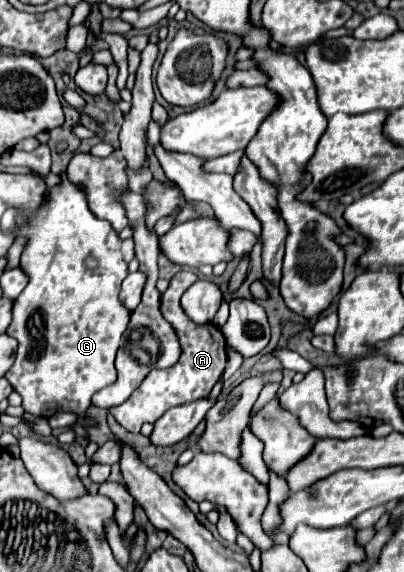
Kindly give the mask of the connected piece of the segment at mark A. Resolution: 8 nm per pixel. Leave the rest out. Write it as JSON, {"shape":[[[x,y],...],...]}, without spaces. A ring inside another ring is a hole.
{"shape":[[[178,272],[172,280],[168,290],[162,294],[162,314],[164,318],[174,326],[180,344],[182,344],[182,356],[180,360],[166,370],[154,370],[150,372],[150,376],[146,376],[146,380],[142,382],[142,386],[138,388],[138,392],[134,392],[134,396],[120,404],[114,406],[110,412],[114,414],[114,418],[132,434],[140,432],[140,426],[144,422],[154,424],[166,410],[186,404],[190,400],[200,400],[202,396],[208,396],[214,388],[214,384],[220,380],[224,366],[226,366],[226,340],[222,336],[222,332],[214,326],[214,324],[204,324],[198,326],[194,324],[182,310],[180,306],[180,298],[182,294],[198,280],[198,276],[194,272]]]}

